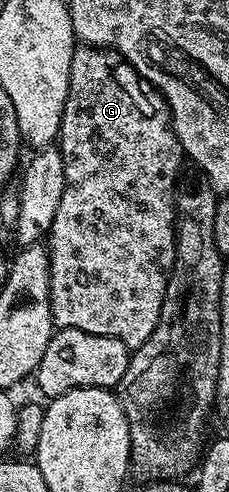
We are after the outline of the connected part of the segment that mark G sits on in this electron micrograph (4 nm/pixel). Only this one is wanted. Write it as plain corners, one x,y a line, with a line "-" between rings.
78,44
73,51
71,75
69,76
69,98
63,107
63,119
59,134
59,148
65,168
65,190
59,199
59,211
55,211
55,223
51,223
47,248
49,250
49,302
53,312
53,323
57,329
78,329
91,335
107,335
124,343
130,351
147,343
155,323
159,323
159,311
169,282
169,272
177,258
177,234
175,232
175,194
179,189
177,168
183,162
181,144
173,130
169,104
161,92
153,88
150,81
143,81
126,61
113,49
98,49
96,45

